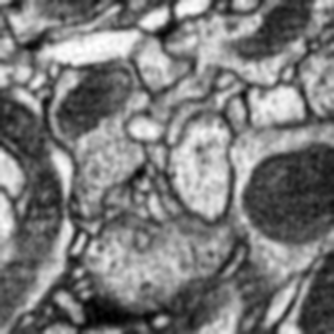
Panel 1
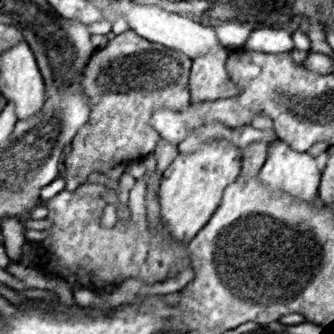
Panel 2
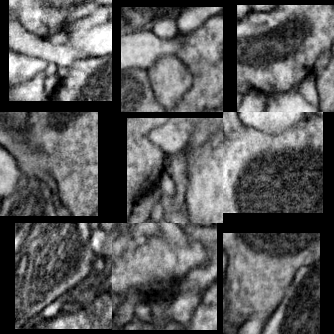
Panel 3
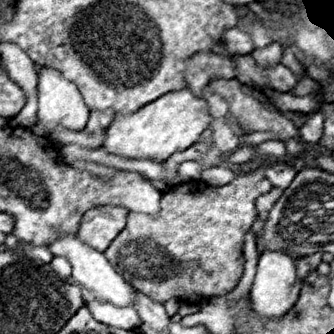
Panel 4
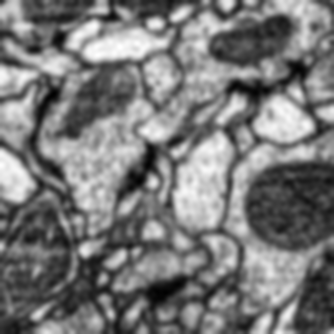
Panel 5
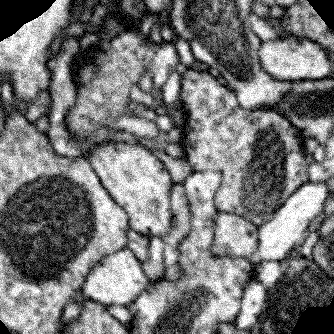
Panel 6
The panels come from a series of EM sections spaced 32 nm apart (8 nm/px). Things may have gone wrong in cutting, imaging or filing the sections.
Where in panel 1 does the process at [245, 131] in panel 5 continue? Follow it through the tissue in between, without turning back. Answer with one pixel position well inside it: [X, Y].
[236, 112]

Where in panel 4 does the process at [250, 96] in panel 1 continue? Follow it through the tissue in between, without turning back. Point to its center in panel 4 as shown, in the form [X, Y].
[61, 101]

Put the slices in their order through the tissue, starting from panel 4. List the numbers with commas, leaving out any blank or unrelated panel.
4, 5, 3, 6, 2, 1

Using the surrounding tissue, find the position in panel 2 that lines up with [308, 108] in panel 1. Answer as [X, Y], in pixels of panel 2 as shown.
[318, 188]

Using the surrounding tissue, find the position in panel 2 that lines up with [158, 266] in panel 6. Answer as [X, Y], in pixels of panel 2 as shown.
[263, 142]

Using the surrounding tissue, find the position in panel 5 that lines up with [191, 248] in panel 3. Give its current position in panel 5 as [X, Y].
[197, 253]

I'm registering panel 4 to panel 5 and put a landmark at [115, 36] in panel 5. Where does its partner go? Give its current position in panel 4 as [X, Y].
[97, 289]

